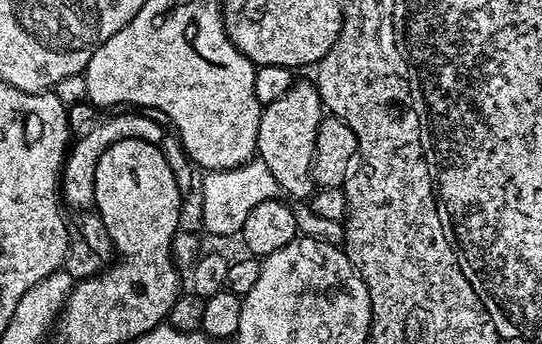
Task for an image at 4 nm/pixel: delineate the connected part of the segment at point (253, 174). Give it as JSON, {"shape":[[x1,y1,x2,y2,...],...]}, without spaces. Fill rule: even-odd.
{"shape":[[257,158,240,167,206,172,203,177,198,186,198,198,203,204,201,227,212,238,239,235,253,207,277,199,282,192,276,178,269,172,268,166]]}

